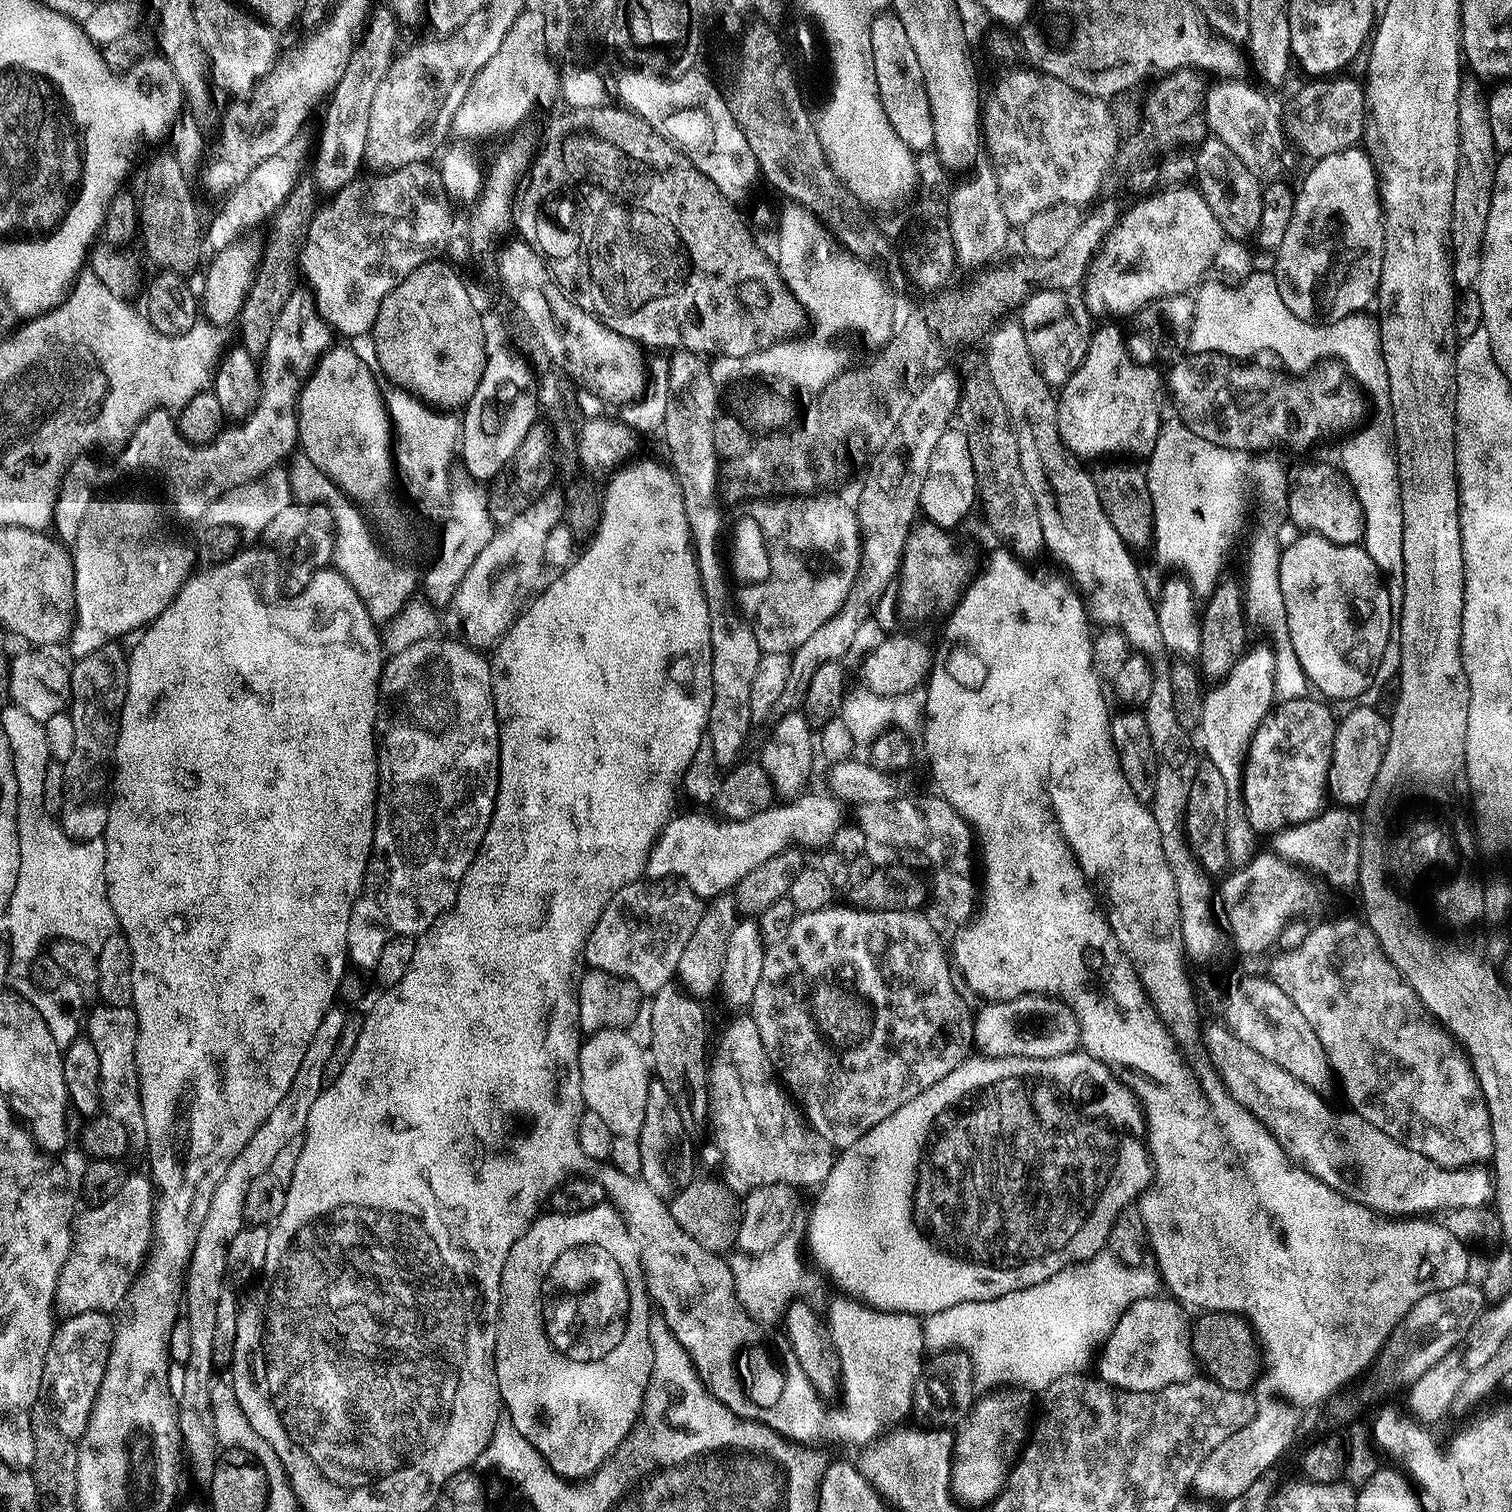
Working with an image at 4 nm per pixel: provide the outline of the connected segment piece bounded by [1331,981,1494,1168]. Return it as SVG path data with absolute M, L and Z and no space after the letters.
M1406 981L1400 984L1400 1004L1380 1004L1380 1032L1360 1032L1360 1056L1335 1056L1331 1062L1334 1076L1344 1087L1347 1107L1366 1118L1370 1126L1378 1126L1382 1134L1390 1134L1444 1168L1471 1168L1491 1161L1494 1134L1490 1110L1472 1063Z

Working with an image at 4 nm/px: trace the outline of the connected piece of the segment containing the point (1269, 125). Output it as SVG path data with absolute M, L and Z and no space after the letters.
M1224 78L1213 83L1204 97L1202 116L1208 119L1208 128L1212 131L1209 133L1215 139L1226 142L1262 182L1271 182L1281 175L1280 167L1284 164L1284 125L1271 102L1258 89L1244 82L1240 78Z

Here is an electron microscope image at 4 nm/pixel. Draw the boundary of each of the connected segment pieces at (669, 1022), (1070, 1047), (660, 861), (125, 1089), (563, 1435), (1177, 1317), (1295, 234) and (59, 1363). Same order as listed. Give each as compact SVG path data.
M675 983L662 986L651 997L651 1039L650 1068L659 1084L666 1088L666 1094L682 1118L682 1126L689 1134L696 1134L706 1128L708 1110L708 1071L704 1047L708 1044L708 1028L704 1025L704 1007L701 1001L693 999Z
M1031 995L1014 998L1012 1001L998 1001L996 1003L985 1003L983 1005L984 1009L979 1013L978 1011L974 1016L974 1044L977 1049L983 1055L986 1056L1021 1056L1022 1058L1058 1058L1062 1054L1067 1052L1077 1051L1081 1047L1080 1036L1079 1036L1079 1024L1078 1020L1074 1018L1074 1014L1069 1010L1069 1008L1057 1000L1054 996L1041 996L1041 995Z
M815 790L800 796L797 800L777 803L764 812L754 814L754 818L745 820L711 820L700 812L684 812L673 815L666 827L660 831L660 837L648 855L647 875L653 879L679 878L702 898L725 895L735 889L736 884L750 874L757 866L762 866L766 858L774 858L774 854L784 852L788 848L816 848L824 850L831 845L834 834L845 823L841 801L831 794L819 796Z
M101 1003L86 1016L86 1036L90 1048L98 1052L100 1075L100 1108L103 1115L114 1118L126 1130L128 1152L143 1157L148 1151L146 1118L142 1118L140 1079L136 1069L136 1039L138 1018L132 1007L110 1006Z
M605 1202L594 1206L594 1210L586 1210L582 1214L566 1214L552 1212L541 1214L532 1221L532 1225L514 1242L506 1264L502 1270L500 1283L500 1326L496 1330L496 1371L498 1372L498 1390L500 1403L507 1419L538 1450L545 1462L565 1479L576 1480L590 1476L613 1452L617 1445L631 1431L644 1397L649 1370L652 1368L652 1348L649 1346L648 1322L650 1319L650 1297L644 1287L644 1271L640 1265L638 1252L630 1234L626 1230L626 1222L611 1204Z
M1160 1294L1144 1297L1125 1310L1099 1353L1099 1379L1131 1392L1157 1392L1171 1384L1181 1384L1191 1380L1197 1375L1198 1361L1192 1351L1190 1316L1188 1320L1187 1314L1184 1313L1187 1312L1185 1305L1172 1298L1167 1298L1168 1300L1163 1298L1164 1296Z
M1363 147L1347 148L1338 154L1324 156L1311 165L1296 192L1294 214L1282 246L1275 249L1276 285L1286 306L1298 317L1317 322L1363 313L1373 303L1380 285L1384 253L1384 209L1380 206L1380 185L1376 168Z
M102 1312L67 1317L55 1325L52 1341L46 1350L40 1391L58 1430L73 1442L79 1442L88 1425L112 1345L112 1325L113 1321Z

